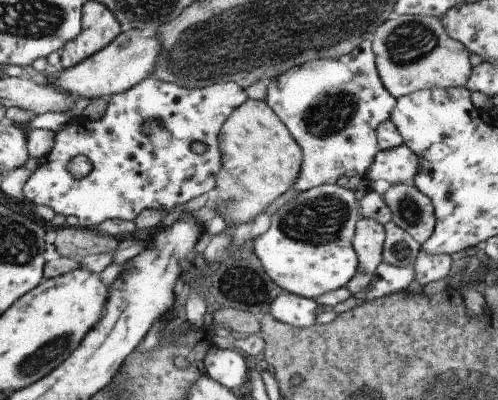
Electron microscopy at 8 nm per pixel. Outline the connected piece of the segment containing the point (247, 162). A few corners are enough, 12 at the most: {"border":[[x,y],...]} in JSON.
{"border":[[265,100],[222,128],[226,230],[296,183],[302,146]]}

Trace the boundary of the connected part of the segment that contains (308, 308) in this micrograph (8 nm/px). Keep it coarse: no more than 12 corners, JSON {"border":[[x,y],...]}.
{"border":[[289,291],[270,308],[275,318],[298,327],[315,324],[322,310],[312,298]]}

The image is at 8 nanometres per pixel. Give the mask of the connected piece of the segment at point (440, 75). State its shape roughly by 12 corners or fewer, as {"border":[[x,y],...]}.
{"border":[[398,15],[370,41],[395,98],[463,87],[467,50],[439,18]]}

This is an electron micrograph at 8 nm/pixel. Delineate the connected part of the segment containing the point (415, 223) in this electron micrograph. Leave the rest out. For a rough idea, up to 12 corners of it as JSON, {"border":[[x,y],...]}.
{"border":[[411,182],[380,194],[390,221],[419,244],[434,229],[431,201]]}

